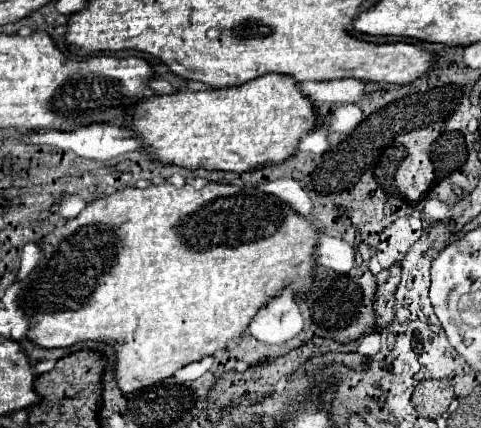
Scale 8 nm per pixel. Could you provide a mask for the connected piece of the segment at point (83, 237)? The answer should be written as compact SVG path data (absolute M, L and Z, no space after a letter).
M209 182L209 184L205 184L205 188L201 188L201 190L195 190L191 184L185 184L183 188L175 188L173 184L159 184L159 186L153 186L153 184L151 184L149 188L143 188L143 190L141 190L141 188L125 188L123 192L117 192L117 194L113 194L113 196L99 198L99 200L91 202L89 206L85 206L85 208L81 210L81 214L79 214L77 218L67 220L65 226L51 230L49 234L45 234L45 236L39 240L41 252L43 252L43 258L41 258L39 266L37 266L27 278L17 280L17 282L21 284L21 308L23 308L23 312L29 316L29 322L31 322L31 328L27 330L27 338L29 338L33 344L37 344L39 348L69 348L69 346L73 346L73 344L77 344L77 342L85 342L85 340L99 340L99 342L105 342L105 344L113 346L113 350L115 350L115 382L117 382L117 388L119 388L121 392L137 392L137 390L141 390L141 388L145 388L145 386L151 386L151 384L163 380L163 378L169 378L175 370L187 366L189 362L201 360L201 358L205 358L205 356L211 356L215 350L225 348L225 346L227 346L227 340L241 336L241 334L245 332L245 328L249 326L249 322L253 320L253 316L257 314L257 310L259 310L261 306L265 306L283 286L291 286L295 292L307 290L307 286L311 286L311 282L313 282L313 258L311 258L311 252L313 252L313 248L315 248L317 236L319 236L319 234L317 234L317 230L313 228L311 220L301 218L301 216L295 214L287 204L279 204L279 200L277 200L275 196L263 194L261 190L255 190L255 188L245 190L243 186L229 186L229 184L223 186L223 184L217 184L217 182Z

